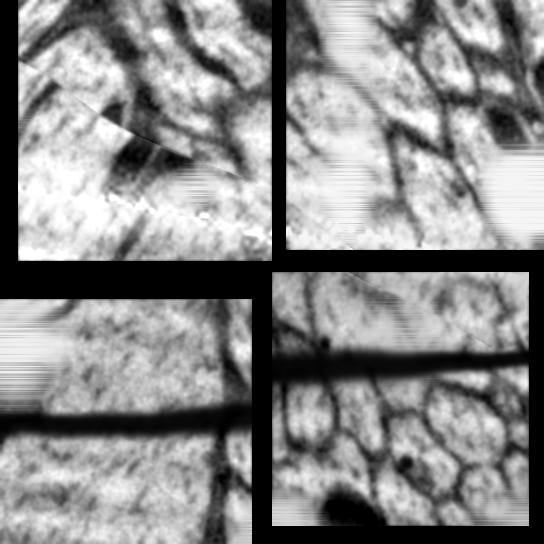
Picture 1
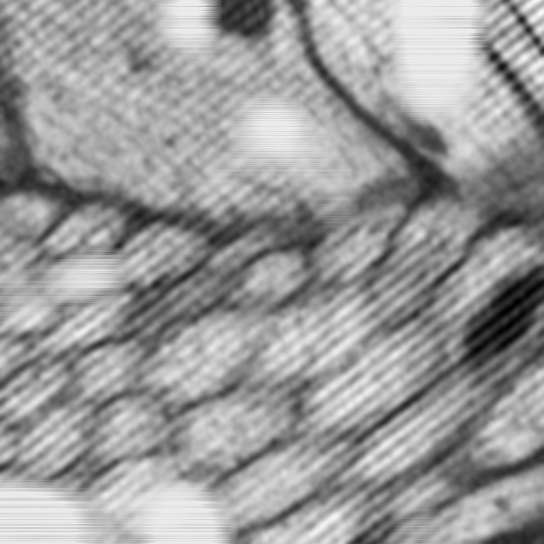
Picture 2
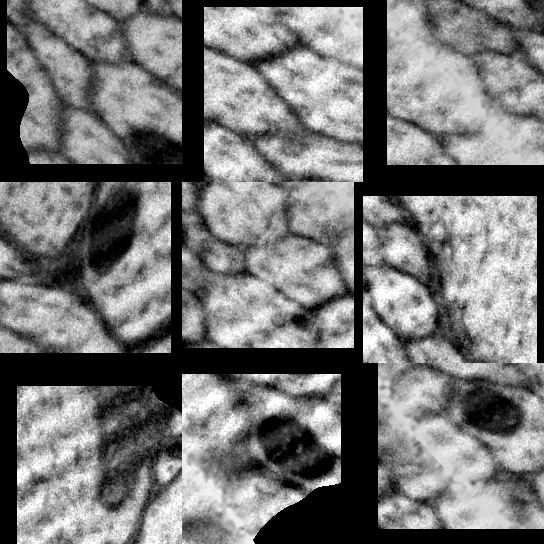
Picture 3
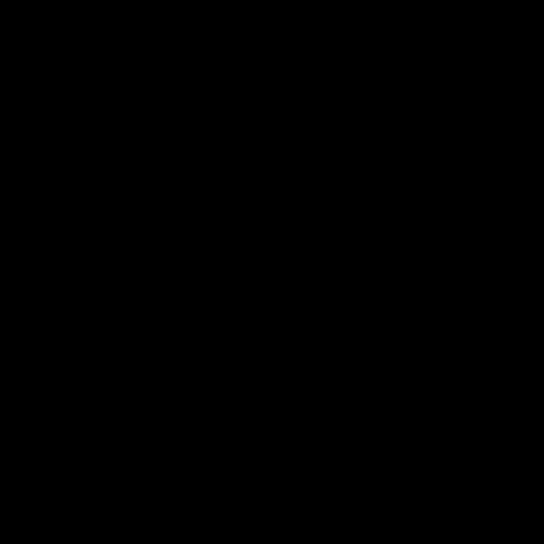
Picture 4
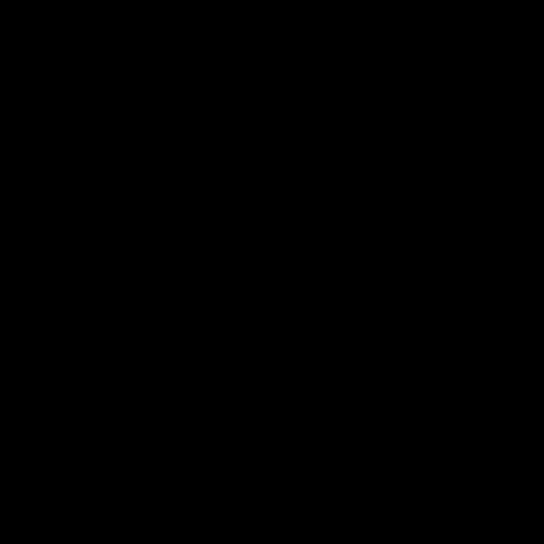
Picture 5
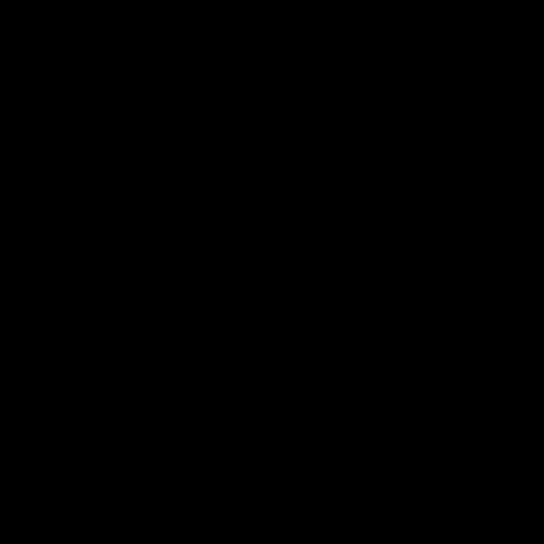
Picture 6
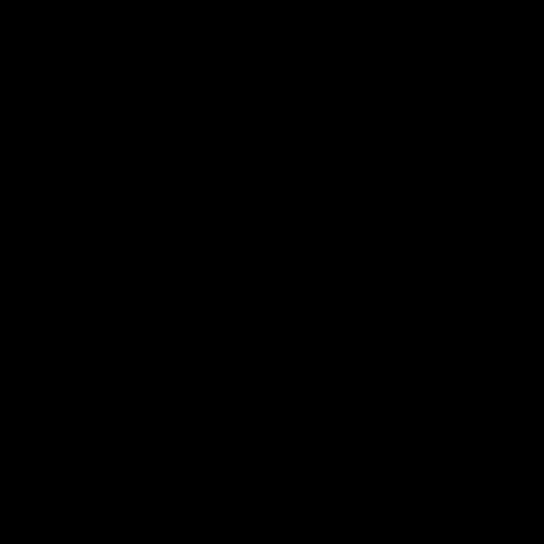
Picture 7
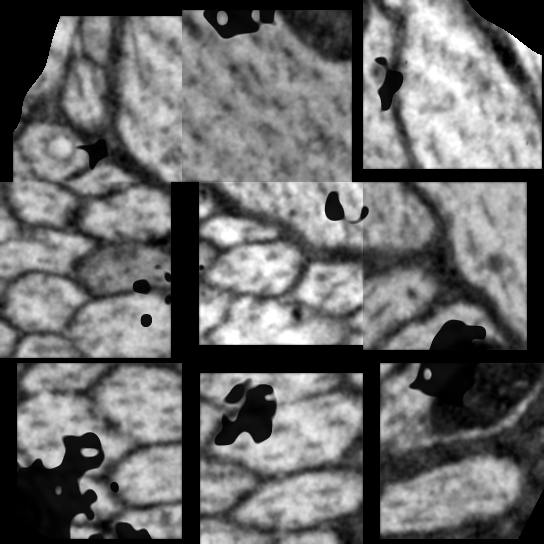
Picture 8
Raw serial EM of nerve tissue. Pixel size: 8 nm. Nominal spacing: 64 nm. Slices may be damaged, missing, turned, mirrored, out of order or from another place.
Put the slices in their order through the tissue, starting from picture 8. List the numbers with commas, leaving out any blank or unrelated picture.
8, 2, 1, 3

